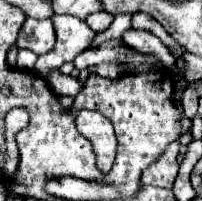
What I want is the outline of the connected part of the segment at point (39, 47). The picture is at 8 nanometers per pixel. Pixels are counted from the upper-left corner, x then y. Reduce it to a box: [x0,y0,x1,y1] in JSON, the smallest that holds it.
[16,19,54,55]

